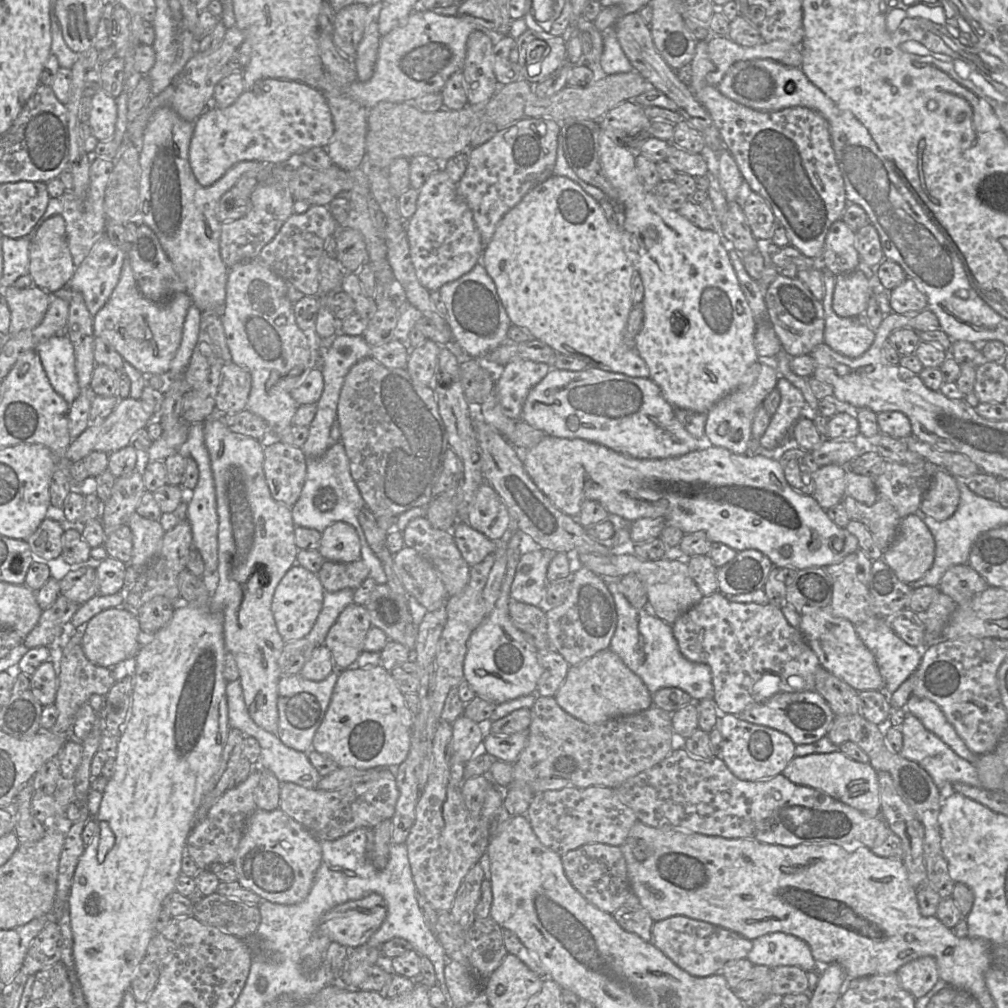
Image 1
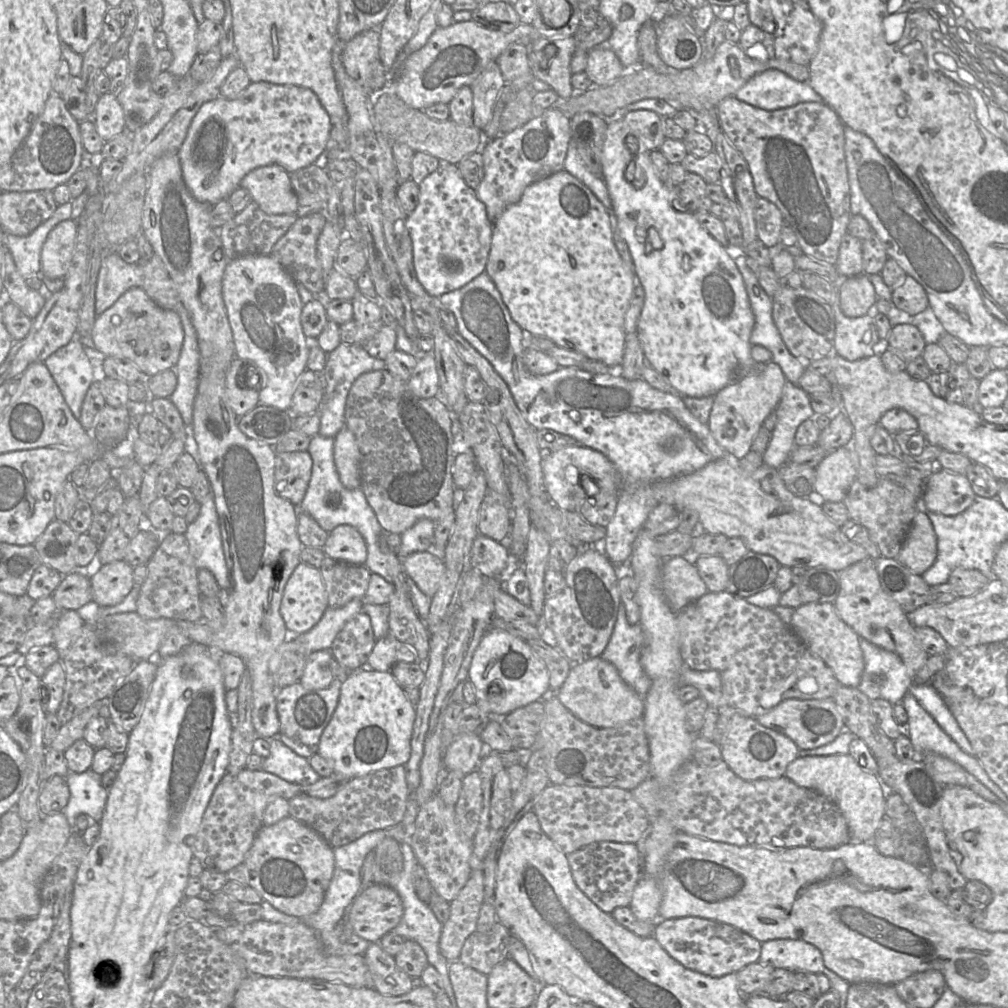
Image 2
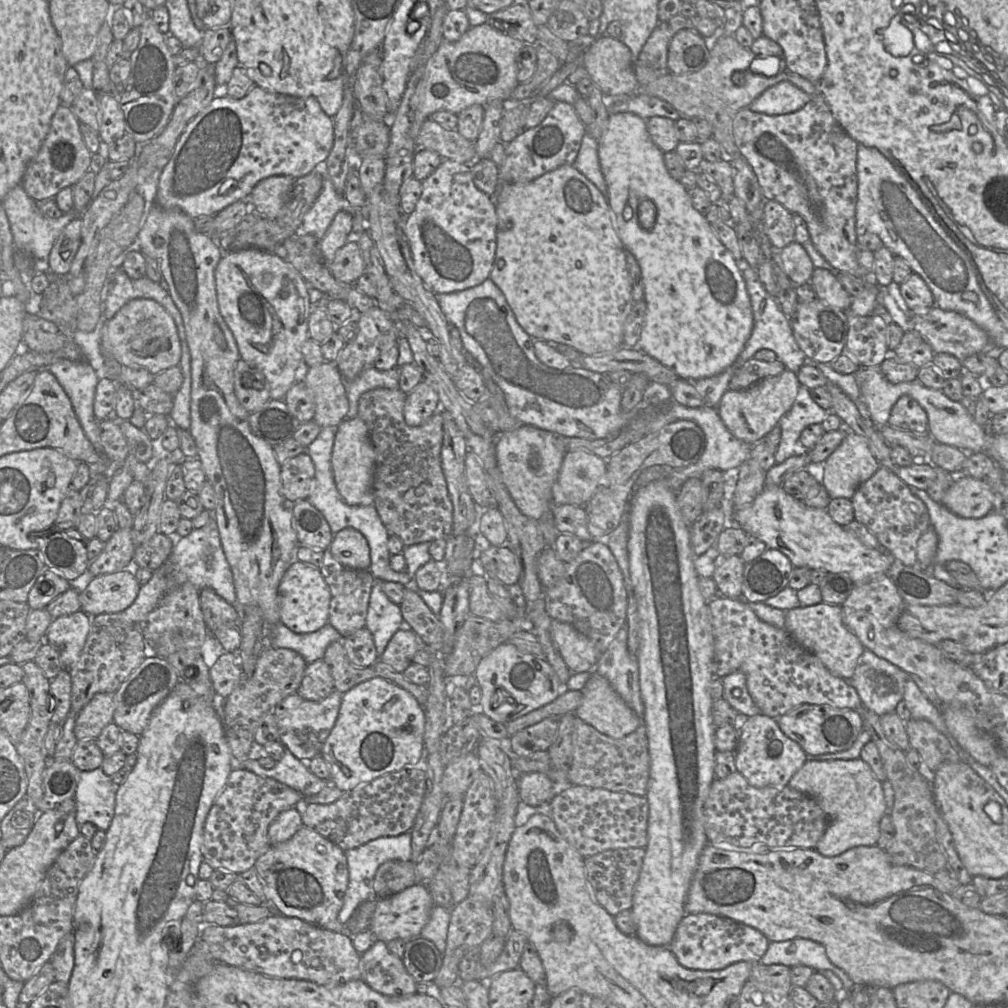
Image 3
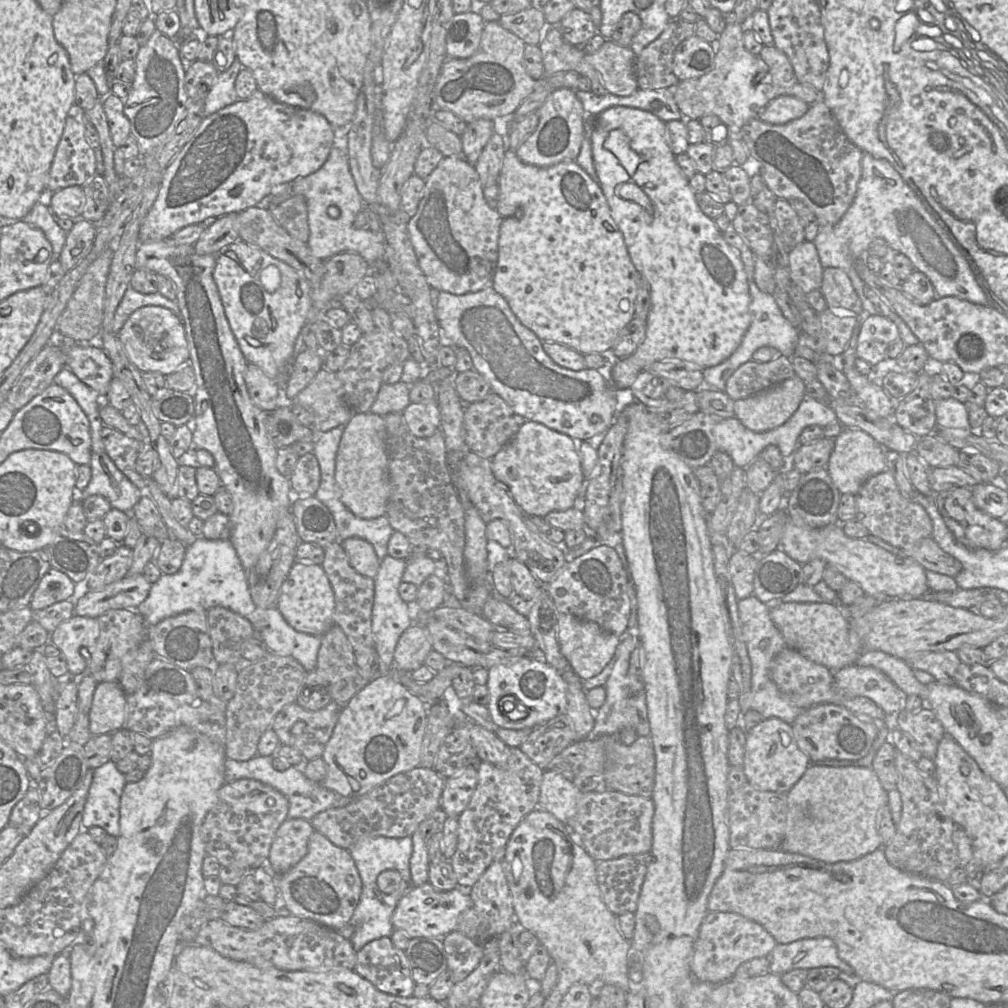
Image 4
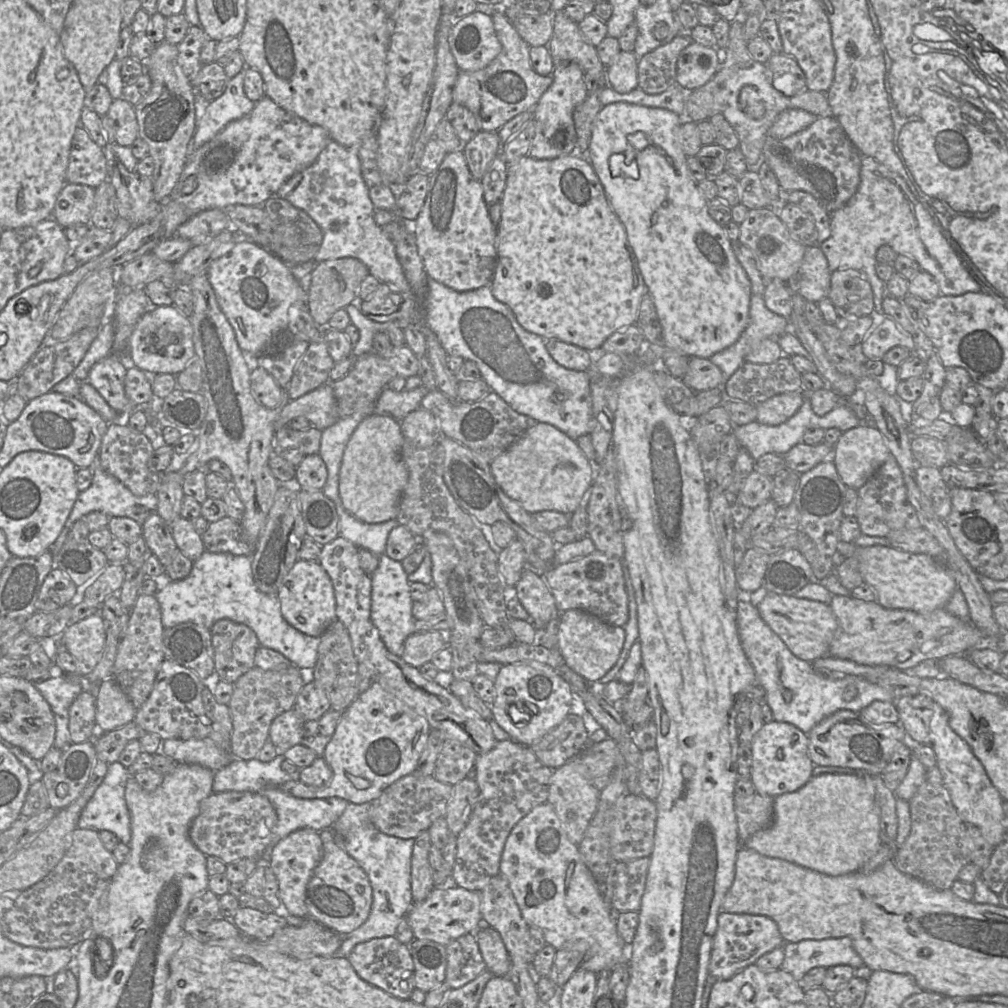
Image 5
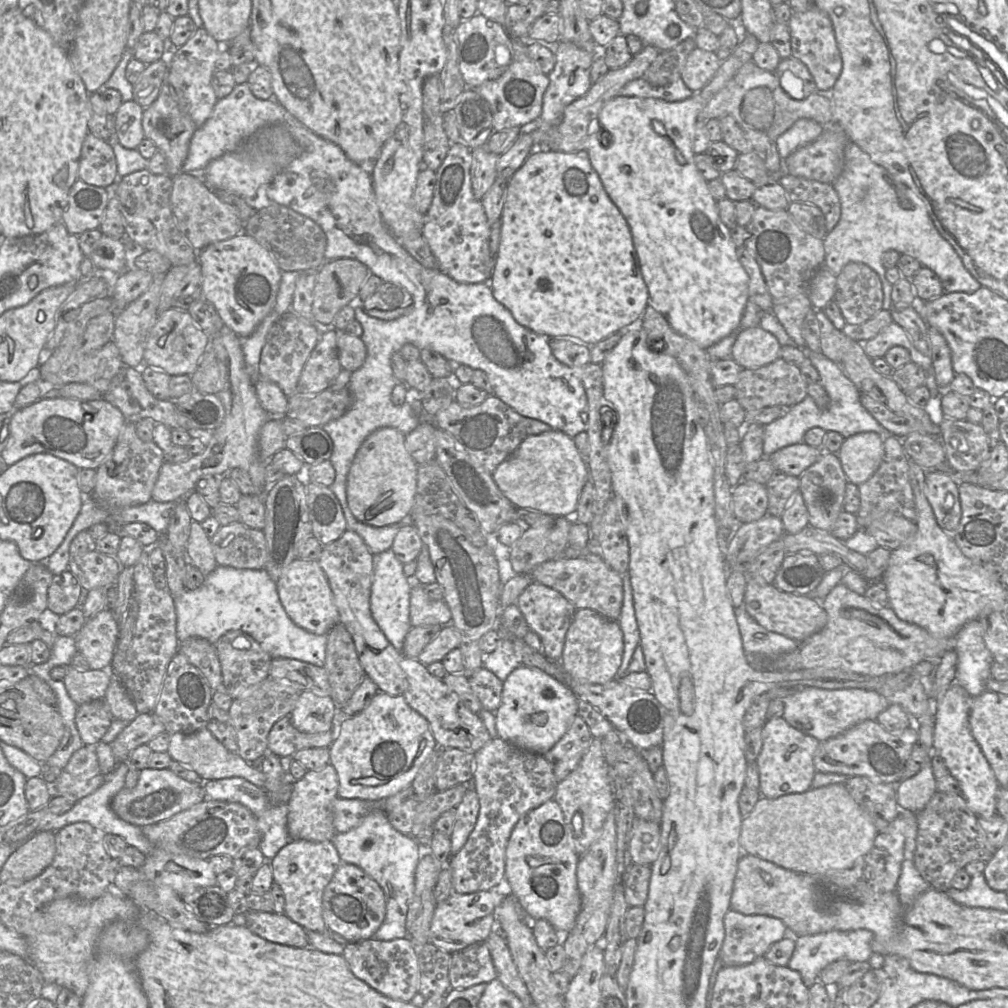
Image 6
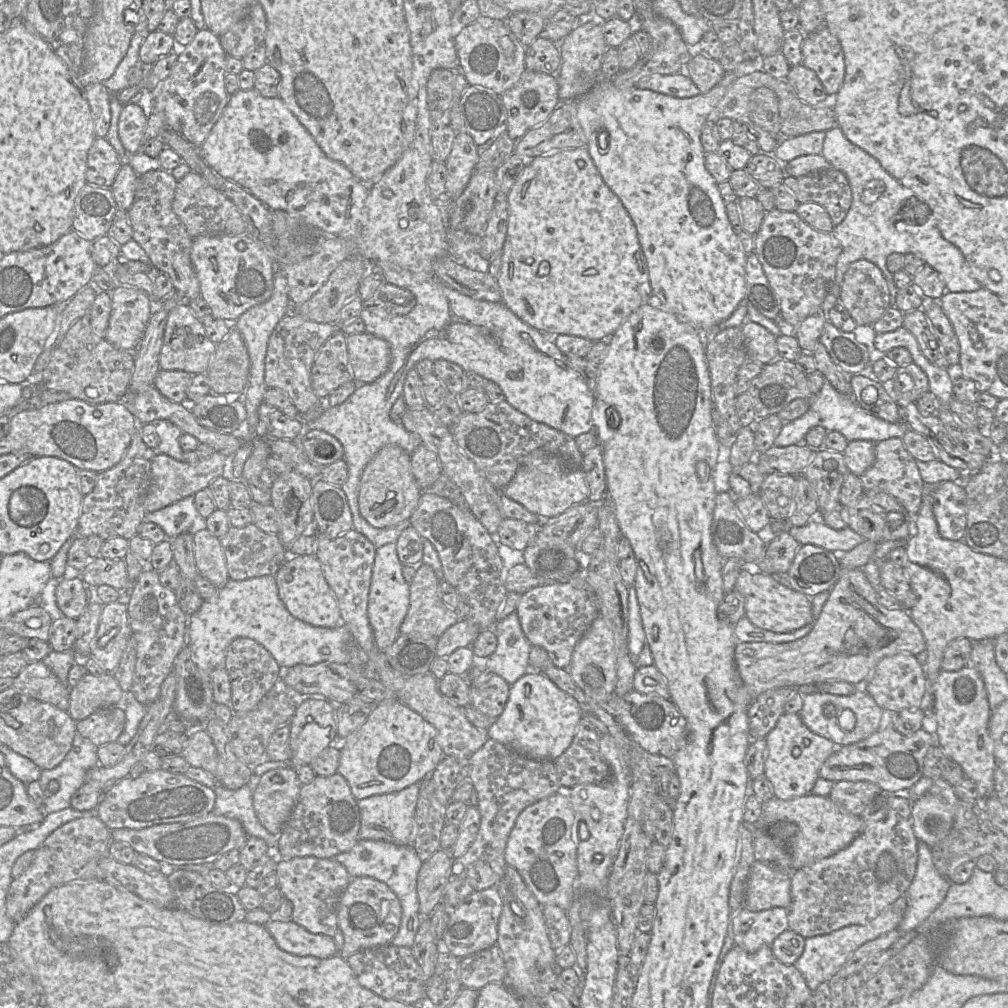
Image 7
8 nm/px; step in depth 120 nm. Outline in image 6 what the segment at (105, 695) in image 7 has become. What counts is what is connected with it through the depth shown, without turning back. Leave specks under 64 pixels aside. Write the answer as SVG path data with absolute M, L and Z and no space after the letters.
M71 665L61 667L65 669L63 683L66 691L78 706L103 699L112 677L109 670L80 671Z

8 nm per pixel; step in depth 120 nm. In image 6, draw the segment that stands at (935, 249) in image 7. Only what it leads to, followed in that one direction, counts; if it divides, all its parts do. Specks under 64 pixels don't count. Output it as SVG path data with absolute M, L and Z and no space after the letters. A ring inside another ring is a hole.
M802 118L797 120L777 138L777 150L782 160L785 160L799 148L816 140L822 133L823 127L812 119ZM849 141L847 143L844 150L844 158L845 158L844 169L842 173L839 175L839 177L833 183L834 188L837 191L841 202L841 217L835 228L832 231L830 231L823 240L825 249L824 265L826 265L829 268L829 270L832 272L833 275L835 275L835 277L838 276L841 270L851 262L864 263L868 265L879 275L881 279L884 294L883 310L888 311L892 310L894 307L891 299L892 284L886 278L886 268L882 264L882 255L884 252L888 250L895 250L900 254L907 254L916 258L921 263L922 266L931 269L940 279L944 288L944 292L973 293L980 289L982 285L965 268L960 256L957 254L956 250L950 245L950 243L941 235L941 232L937 231L936 223L934 223L934 219L931 219L930 216L928 215L925 203L918 195L916 195L916 193L910 187L908 187L905 183L897 180L888 170L874 163L870 156L854 142Z

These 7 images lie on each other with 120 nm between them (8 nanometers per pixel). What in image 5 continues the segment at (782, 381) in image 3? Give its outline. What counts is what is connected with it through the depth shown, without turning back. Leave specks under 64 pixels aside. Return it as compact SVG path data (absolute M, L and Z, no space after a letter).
M804 390L786 392L756 405L756 421L767 425L777 426L790 419L802 406Z

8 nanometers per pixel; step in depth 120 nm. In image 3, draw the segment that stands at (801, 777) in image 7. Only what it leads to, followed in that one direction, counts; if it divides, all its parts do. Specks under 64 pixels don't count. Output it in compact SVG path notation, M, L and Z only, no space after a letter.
M763 714L747 718L738 734L737 747L733 753L737 772L757 788L787 786L791 777L807 761L801 746L780 730L777 720Z

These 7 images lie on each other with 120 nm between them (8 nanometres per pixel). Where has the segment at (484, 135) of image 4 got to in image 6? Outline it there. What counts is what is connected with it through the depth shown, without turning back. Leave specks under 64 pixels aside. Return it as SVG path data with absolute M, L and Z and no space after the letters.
M487 146L472 149L471 182L476 199L482 201L496 180L498 159Z

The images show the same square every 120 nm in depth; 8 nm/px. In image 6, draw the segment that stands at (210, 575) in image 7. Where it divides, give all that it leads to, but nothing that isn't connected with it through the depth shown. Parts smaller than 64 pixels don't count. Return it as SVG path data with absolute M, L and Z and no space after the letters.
M192 521L185 554L188 562L197 567L204 576L209 575L218 566L211 539L199 522Z

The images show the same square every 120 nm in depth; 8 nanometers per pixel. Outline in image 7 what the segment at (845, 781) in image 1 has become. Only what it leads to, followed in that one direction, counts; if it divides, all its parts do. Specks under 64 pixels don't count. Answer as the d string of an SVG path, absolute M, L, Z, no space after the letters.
M811 793L785 801L773 797L763 803L762 814L758 821L759 828L767 831L769 827L779 822L791 822L796 826L796 834L791 842L794 871L844 849L864 829L861 817L845 812L828 796Z

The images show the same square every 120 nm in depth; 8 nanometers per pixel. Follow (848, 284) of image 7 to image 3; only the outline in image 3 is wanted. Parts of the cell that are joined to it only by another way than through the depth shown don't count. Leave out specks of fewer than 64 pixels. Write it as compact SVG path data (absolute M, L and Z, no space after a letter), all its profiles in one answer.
M815 267L810 283L819 300L840 310L850 308L852 296L844 289L831 270Z

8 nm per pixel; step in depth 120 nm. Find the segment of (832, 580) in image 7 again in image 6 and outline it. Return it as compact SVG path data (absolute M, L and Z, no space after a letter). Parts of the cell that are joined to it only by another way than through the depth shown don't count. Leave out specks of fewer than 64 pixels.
M791 553L785 556L773 585L787 593L807 595L817 588L825 573L818 555Z

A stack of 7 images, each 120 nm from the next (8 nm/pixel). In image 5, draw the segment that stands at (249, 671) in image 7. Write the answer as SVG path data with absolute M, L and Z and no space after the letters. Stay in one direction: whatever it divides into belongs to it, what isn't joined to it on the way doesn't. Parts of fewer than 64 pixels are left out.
M220 619L210 628L214 649L215 679L234 684L239 677L255 667L255 653L261 646L255 632L245 624Z

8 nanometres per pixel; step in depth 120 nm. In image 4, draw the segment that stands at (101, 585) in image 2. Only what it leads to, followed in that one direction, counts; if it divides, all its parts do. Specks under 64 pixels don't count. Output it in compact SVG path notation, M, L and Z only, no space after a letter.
M127 574L99 591L76 594L75 586L74 615L97 619L108 610L136 609L147 598L151 585L142 574Z

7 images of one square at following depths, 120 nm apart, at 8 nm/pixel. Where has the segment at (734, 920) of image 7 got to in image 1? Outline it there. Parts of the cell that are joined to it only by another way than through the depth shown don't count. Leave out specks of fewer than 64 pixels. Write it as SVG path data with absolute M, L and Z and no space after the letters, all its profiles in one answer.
M681 915L655 922L652 943L678 967L695 977L720 973L728 962L746 958L753 946L751 940L736 932Z

